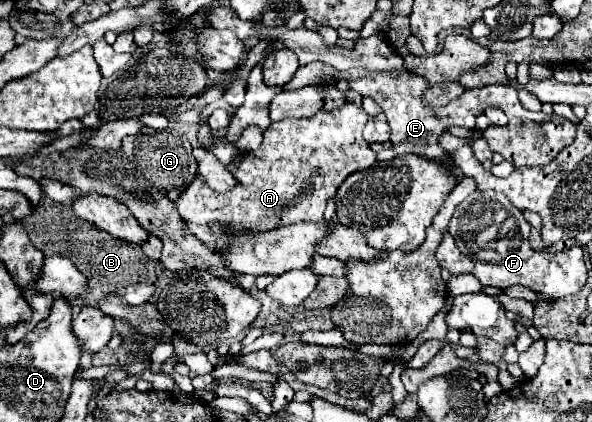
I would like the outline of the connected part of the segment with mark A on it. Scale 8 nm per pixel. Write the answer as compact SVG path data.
M343 106L341 110L333 112L333 116L313 116L313 118L287 118L281 122L273 122L265 130L263 144L252 152L247 152L241 156L237 164L237 172L233 178L237 180L237 186L231 188L229 192L215 192L207 186L205 178L197 174L193 182L185 188L185 192L179 194L175 200L175 208L179 210L181 218L187 222L191 234L195 234L211 252L217 252L221 248L221 240L211 234L209 224L225 224L225 228L233 228L235 232L263 232L263 230L273 230L279 226L287 226L293 222L321 222L325 204L331 200L341 186L341 182L361 170L369 168L371 164L377 162L375 152L363 138L363 128L367 124L367 114L363 112L361 106Z

